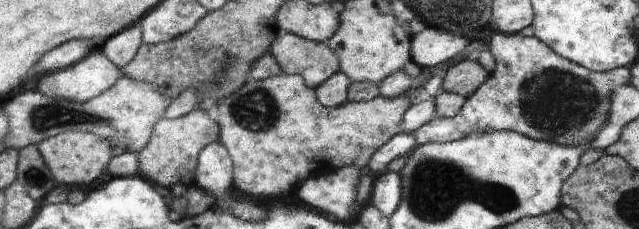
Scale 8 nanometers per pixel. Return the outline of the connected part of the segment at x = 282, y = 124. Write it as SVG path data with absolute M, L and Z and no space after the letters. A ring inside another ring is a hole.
M279 73L262 81L248 80L234 95L219 102L220 143L226 148L233 163L233 184L252 196L280 196L294 190L309 177L328 176L347 165L366 169L372 154L387 145L398 134L403 114L411 106L409 92L388 99L379 98L352 104L346 102L338 107L324 107L317 92L308 87L299 75Z

